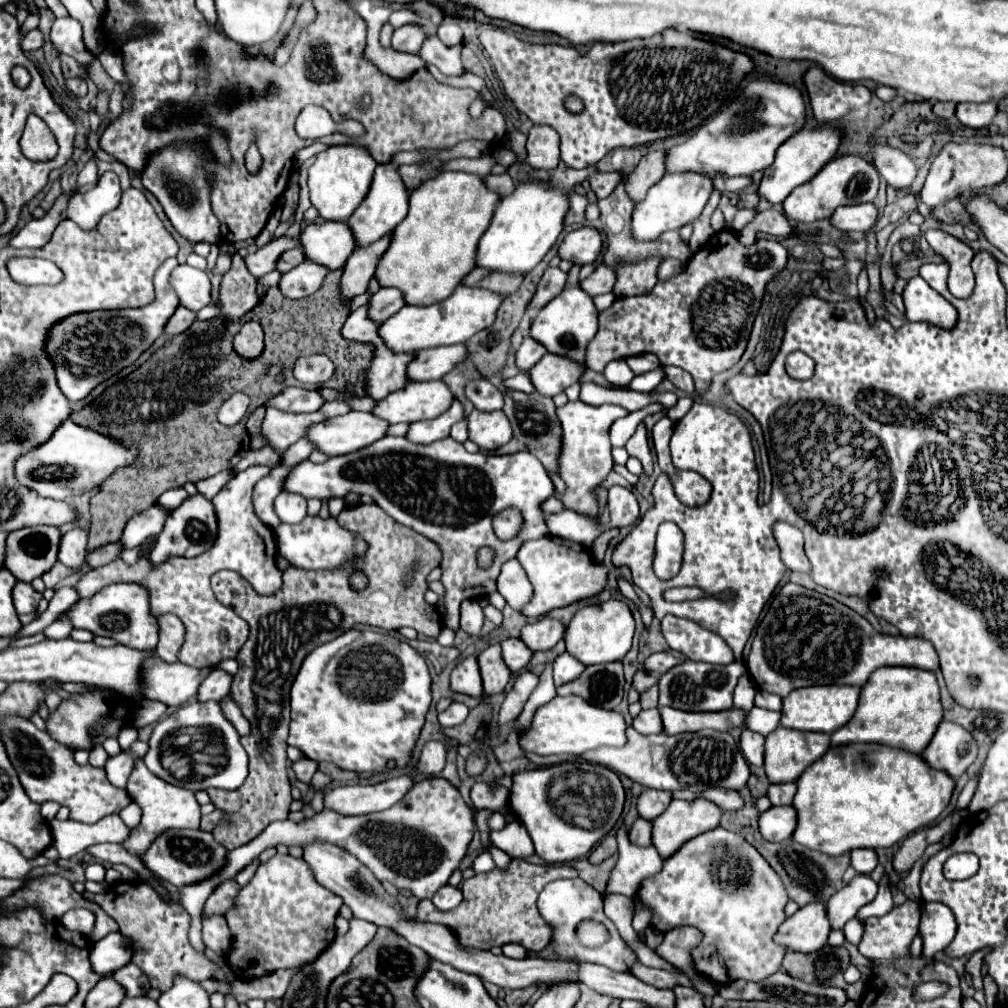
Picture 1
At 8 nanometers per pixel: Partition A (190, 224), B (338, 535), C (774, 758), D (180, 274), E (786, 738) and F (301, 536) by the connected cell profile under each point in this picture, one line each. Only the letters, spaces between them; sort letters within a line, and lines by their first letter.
A
B F
C E
D

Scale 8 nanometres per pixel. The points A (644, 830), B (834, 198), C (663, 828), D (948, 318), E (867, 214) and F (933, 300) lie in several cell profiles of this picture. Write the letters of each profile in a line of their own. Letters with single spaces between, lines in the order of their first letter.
A
B
C
D F
E

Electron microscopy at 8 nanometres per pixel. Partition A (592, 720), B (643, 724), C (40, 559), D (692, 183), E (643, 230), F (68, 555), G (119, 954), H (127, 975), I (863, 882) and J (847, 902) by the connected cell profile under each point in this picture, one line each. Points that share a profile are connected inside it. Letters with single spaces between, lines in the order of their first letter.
A
B
C
D E
F
G
H
I J

